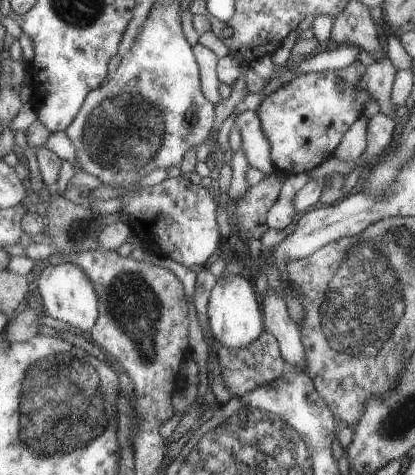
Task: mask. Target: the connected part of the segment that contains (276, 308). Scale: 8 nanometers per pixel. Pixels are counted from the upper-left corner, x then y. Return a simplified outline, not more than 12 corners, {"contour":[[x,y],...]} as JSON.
{"contour":[[269,288],[262,300],[266,332],[286,362],[307,373],[307,351],[286,299]]}

